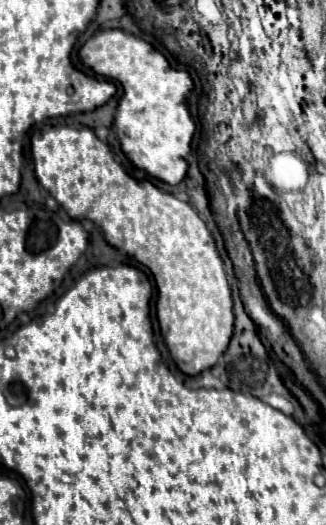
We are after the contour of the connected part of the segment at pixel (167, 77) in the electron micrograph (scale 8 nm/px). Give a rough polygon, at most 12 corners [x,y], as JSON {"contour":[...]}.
{"contour":[[122,29],[78,55],[124,87],[128,159],[178,185],[196,131],[190,73]]}

